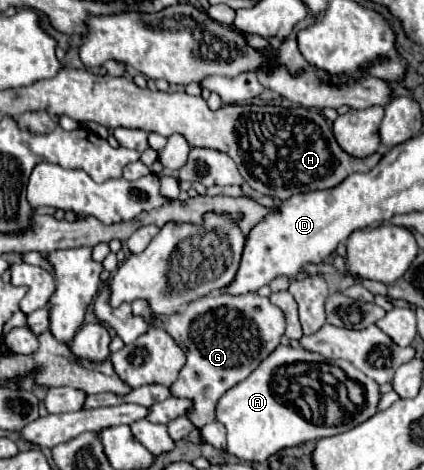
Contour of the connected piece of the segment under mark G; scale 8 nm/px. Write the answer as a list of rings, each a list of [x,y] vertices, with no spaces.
[[[219,292],[203,296],[169,316],[165,330],[187,354],[187,364],[171,386],[171,394],[195,402],[189,420],[201,430],[215,420],[217,400],[221,400],[229,388],[245,380],[275,350],[285,332],[285,316],[269,298],[261,298],[255,292],[241,296]]]

